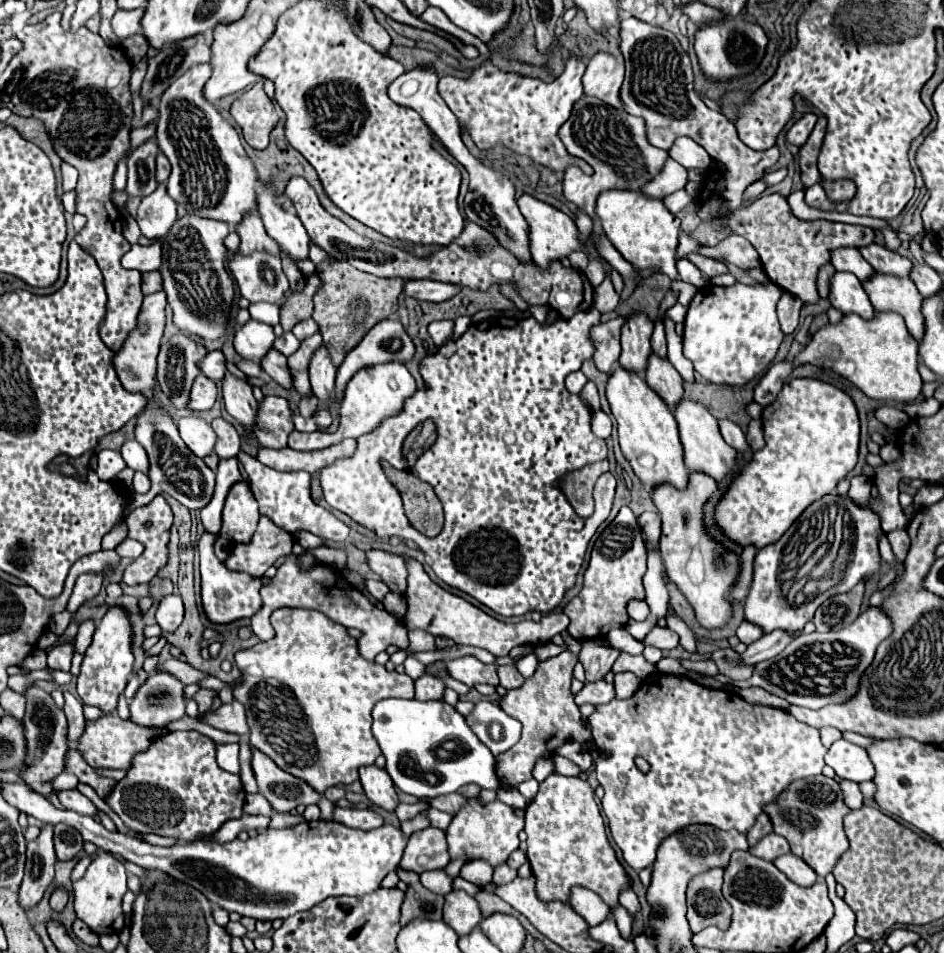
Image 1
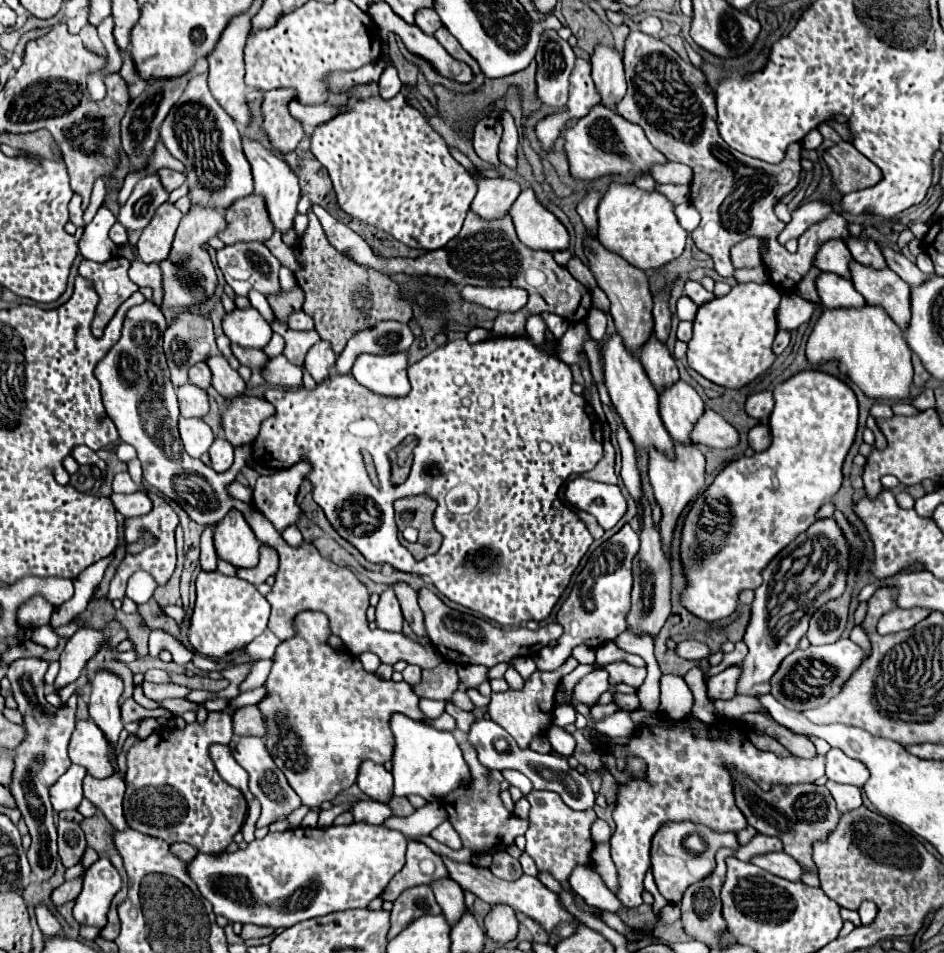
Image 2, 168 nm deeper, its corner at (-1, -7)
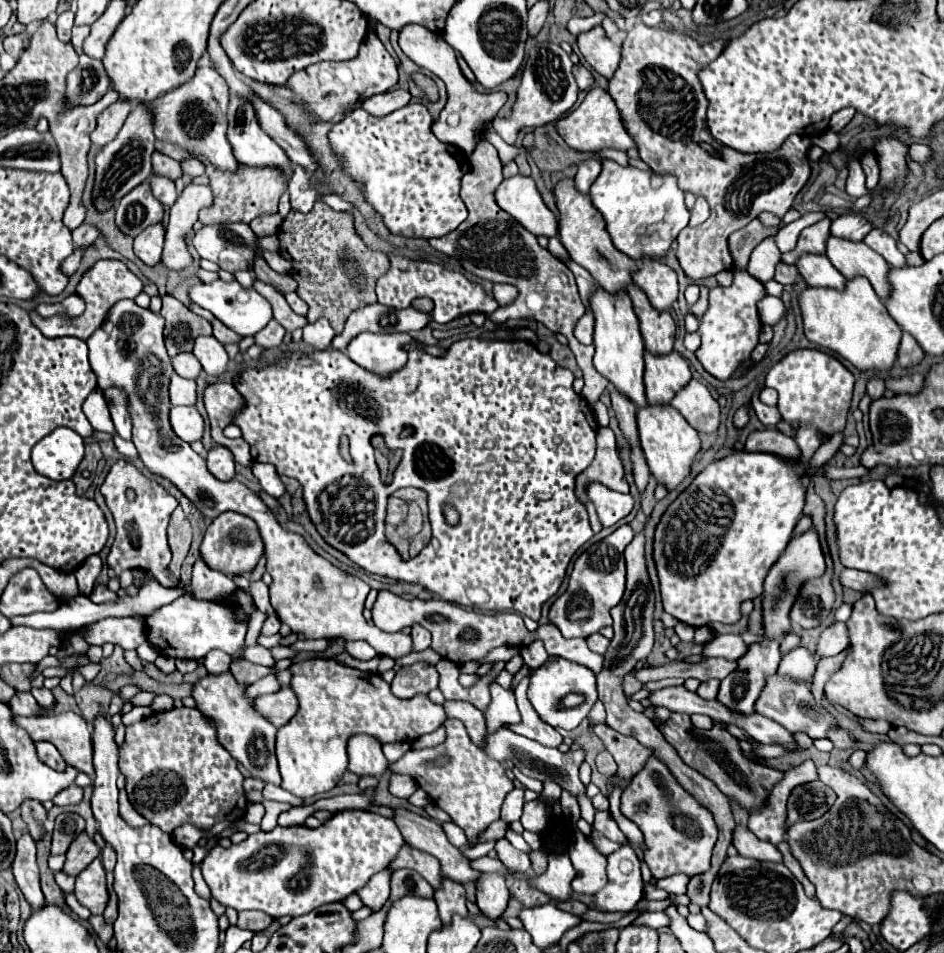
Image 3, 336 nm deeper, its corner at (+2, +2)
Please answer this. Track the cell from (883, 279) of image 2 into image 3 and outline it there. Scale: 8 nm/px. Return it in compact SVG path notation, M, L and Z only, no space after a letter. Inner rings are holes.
M829 237L825 255L833 263L833 267L837 267L837 271L843 273L843 277L851 279L855 275L863 275L869 279L875 293L883 301L889 297L891 293L891 287L887 281L889 265L883 261L879 253L875 253L863 241L847 241L847 239Z

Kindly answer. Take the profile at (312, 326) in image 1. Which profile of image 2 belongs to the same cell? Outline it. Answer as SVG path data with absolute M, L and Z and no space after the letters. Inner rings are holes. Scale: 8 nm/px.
M302 310L294 312L290 318L288 318L288 326L292 330L314 330L314 322L310 316L306 316Z

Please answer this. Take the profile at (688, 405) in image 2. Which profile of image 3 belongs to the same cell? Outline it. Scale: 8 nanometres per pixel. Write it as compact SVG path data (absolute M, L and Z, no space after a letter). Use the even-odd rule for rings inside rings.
M645 351L645 395L651 405L669 403L675 393L687 385L691 371L679 353L653 355Z

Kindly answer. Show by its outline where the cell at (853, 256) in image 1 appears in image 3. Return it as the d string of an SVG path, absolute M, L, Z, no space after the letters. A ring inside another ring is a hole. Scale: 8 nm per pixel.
M825 217L825 219L817 221L815 225L803 229L799 235L797 247L791 253L783 253L781 261L787 265L793 265L795 259L805 255L805 253L825 253L825 241L829 237L829 225L831 225L831 219Z

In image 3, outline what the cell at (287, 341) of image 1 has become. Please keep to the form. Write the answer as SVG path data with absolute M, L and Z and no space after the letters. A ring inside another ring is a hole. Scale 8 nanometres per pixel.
M271 319L271 321L255 335L255 343L257 343L259 347L277 347L277 345L281 345L283 335L285 335L285 329L283 329L275 319Z

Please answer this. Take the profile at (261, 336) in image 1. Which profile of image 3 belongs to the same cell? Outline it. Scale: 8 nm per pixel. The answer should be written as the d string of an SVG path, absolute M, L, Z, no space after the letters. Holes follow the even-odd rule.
M217 279L213 283L195 283L189 287L189 297L199 307L211 311L219 321L223 321L229 329L233 329L241 337L255 335L259 329L263 329L273 319L273 311L271 311L269 301L265 301L265 297L261 297L253 287L251 289L241 287L237 281L227 283L223 279Z

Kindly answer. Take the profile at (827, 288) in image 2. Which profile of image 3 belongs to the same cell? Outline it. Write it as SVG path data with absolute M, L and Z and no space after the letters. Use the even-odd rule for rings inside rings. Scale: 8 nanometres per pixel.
M809 253L807 257L799 257L795 261L795 267L811 287L833 287L833 289L845 287L845 277L831 265L831 261L825 255Z

